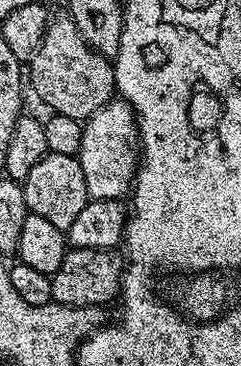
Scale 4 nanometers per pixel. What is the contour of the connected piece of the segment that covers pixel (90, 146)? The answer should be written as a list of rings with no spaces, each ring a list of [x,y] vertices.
[[[116,96],[101,110],[94,112],[83,123],[82,148],[79,160],[82,176],[86,176],[86,192],[89,199],[120,200],[133,187],[138,169],[138,131],[136,112],[123,98]]]

